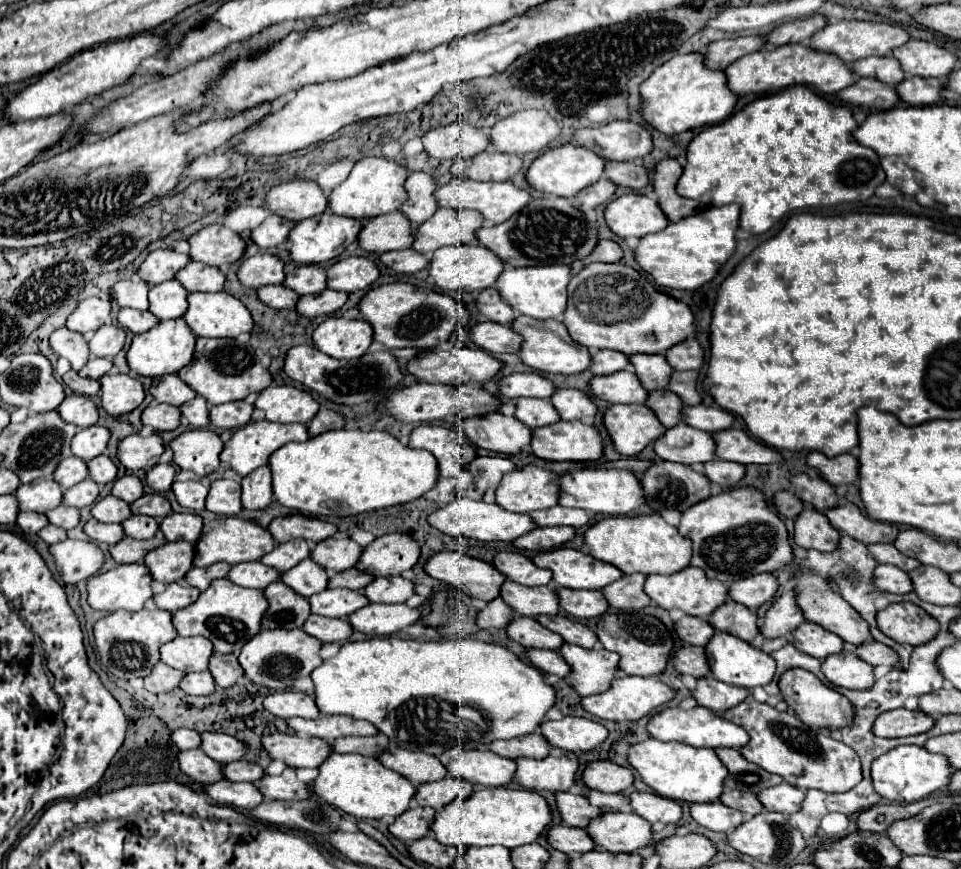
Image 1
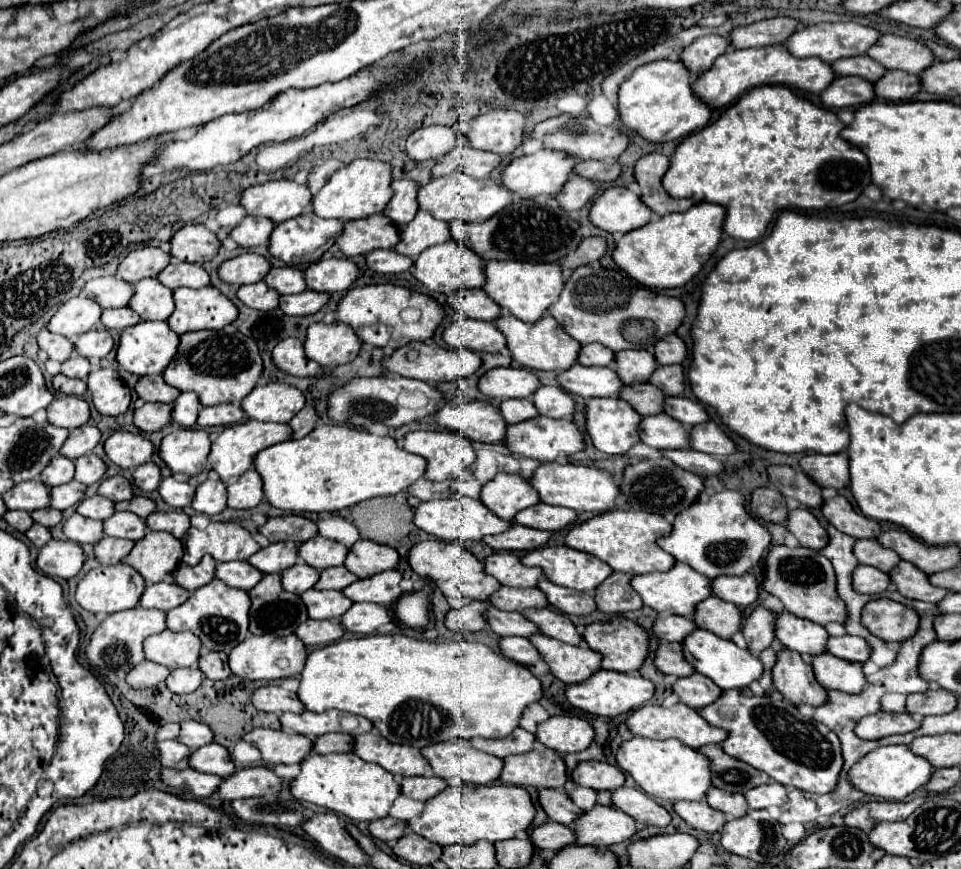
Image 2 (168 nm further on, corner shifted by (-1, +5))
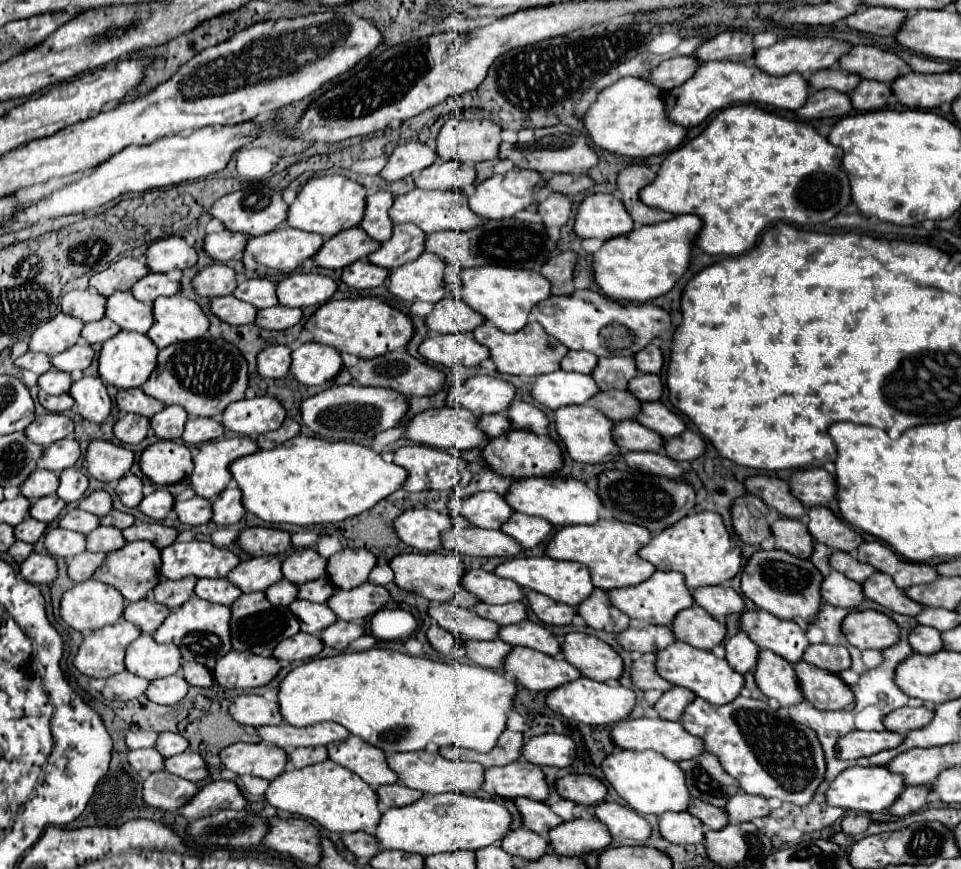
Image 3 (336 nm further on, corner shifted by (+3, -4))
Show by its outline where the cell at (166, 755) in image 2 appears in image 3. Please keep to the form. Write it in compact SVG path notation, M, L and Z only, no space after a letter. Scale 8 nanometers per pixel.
M141 748L141 750L129 750L129 764L137 772L159 772L163 770L163 756L155 748Z

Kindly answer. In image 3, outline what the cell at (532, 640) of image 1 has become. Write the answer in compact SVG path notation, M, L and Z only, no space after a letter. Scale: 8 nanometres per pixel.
M455 602L433 604L429 608L429 616L433 618L435 624L439 624L467 640L495 640L495 638L499 638L499 630L501 630L499 624L495 624L487 618L479 618L473 610L461 608Z

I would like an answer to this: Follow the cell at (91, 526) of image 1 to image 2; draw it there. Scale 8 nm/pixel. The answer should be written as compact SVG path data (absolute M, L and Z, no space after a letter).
M73 513L65 523L63 523L63 533L69 541L73 543L95 543L103 537L103 525L101 521L95 519L85 519L79 513Z

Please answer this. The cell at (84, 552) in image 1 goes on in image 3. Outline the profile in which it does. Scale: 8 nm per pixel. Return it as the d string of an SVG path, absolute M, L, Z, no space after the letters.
M31 554L23 564L19 574L31 584L53 584L57 580L57 560L51 554Z

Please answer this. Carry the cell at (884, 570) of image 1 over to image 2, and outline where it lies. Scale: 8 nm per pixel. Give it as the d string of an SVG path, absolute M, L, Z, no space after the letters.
M857 565L853 571L853 589L857 593L867 593L867 595L875 595L885 591L891 585L891 579L887 577L887 573L879 571L879 569L871 569L867 565Z

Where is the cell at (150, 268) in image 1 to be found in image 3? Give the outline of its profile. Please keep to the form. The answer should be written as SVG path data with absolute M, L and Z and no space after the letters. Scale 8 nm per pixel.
M121 258L119 262L111 264L107 270L95 274L91 278L91 286L103 296L111 296L117 290L131 290L131 286L147 274L149 270L145 262L137 258Z

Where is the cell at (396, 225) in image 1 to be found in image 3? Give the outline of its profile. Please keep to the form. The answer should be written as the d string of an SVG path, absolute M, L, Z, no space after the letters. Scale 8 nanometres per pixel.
M351 228L335 234L329 238L321 250L313 256L313 260L323 268L345 268L357 260L365 260L369 254L379 250L381 244L377 244L371 236L367 236L365 230Z

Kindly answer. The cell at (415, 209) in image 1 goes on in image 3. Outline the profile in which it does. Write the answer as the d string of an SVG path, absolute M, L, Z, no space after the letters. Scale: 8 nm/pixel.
M387 190L367 196L367 210L365 210L365 218L361 220L361 228L377 242L385 242L393 234L395 224L391 224L389 218L391 202L395 202L395 196Z

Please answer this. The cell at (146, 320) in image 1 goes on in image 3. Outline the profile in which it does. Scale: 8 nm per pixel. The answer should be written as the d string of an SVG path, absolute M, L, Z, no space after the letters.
M109 318L97 320L97 322L89 322L83 328L83 338L93 346L93 344L103 344L109 338L113 338L115 334L119 334L119 326L115 326L115 322L111 322Z

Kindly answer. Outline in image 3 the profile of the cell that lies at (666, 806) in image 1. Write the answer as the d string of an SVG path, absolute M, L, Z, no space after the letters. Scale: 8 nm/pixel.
M603 802L601 806L597 806L595 816L609 828L613 836L639 840L639 842L651 836L651 824L635 810L629 810L629 806L617 802Z

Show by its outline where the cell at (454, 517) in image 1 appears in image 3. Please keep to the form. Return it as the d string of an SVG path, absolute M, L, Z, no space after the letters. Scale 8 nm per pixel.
M405 510L395 522L393 528L397 536L407 544L421 552L433 552L443 544L443 534L453 526L471 528L471 522L451 518L449 514L441 514L437 510Z

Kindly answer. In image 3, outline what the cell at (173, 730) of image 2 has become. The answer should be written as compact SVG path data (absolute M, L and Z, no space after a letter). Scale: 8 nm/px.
M129 730L125 734L125 742L129 748L153 748L157 742L157 732L145 732L145 730Z

